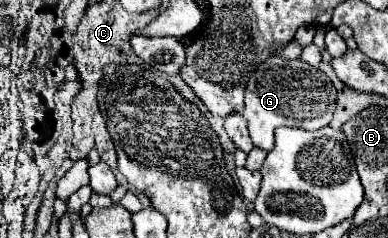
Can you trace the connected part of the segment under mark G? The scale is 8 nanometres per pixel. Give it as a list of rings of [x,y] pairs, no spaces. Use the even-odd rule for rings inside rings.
[[[269,57],[265,63],[259,63],[259,67],[255,69],[255,73],[247,83],[243,117],[247,121],[249,135],[255,147],[271,151],[275,143],[273,131],[277,127],[285,125],[307,131],[321,129],[331,123],[335,105],[337,105],[337,91],[323,71],[303,63],[301,59],[287,61],[281,57]]]

